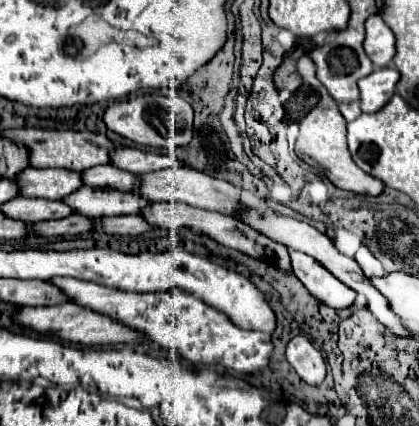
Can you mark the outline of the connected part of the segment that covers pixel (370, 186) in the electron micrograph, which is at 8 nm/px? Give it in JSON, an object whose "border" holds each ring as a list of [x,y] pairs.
{"border":[[[322,95],[318,105],[300,121],[300,135],[296,139],[296,155],[300,159],[314,161],[338,189],[346,189],[358,195],[380,195],[384,189],[380,179],[366,175],[352,161],[348,153],[348,145],[346,145],[346,121],[338,111],[338,103],[334,103],[330,95]]]}

